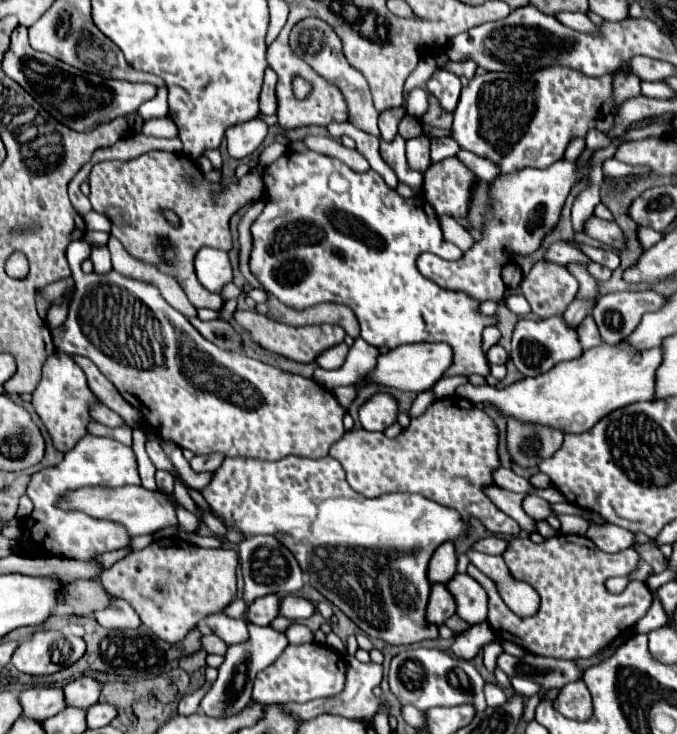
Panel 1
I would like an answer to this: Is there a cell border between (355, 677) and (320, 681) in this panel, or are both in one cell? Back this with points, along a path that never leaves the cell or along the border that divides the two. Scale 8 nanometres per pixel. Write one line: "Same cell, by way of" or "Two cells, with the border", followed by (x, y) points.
Two cells, with the border (283, 705), (287, 703), (303, 704), (307, 703), (307, 701), (332, 697), (337, 695), (337, 693), (341, 693), (345, 686), (346, 661), (344, 656)

